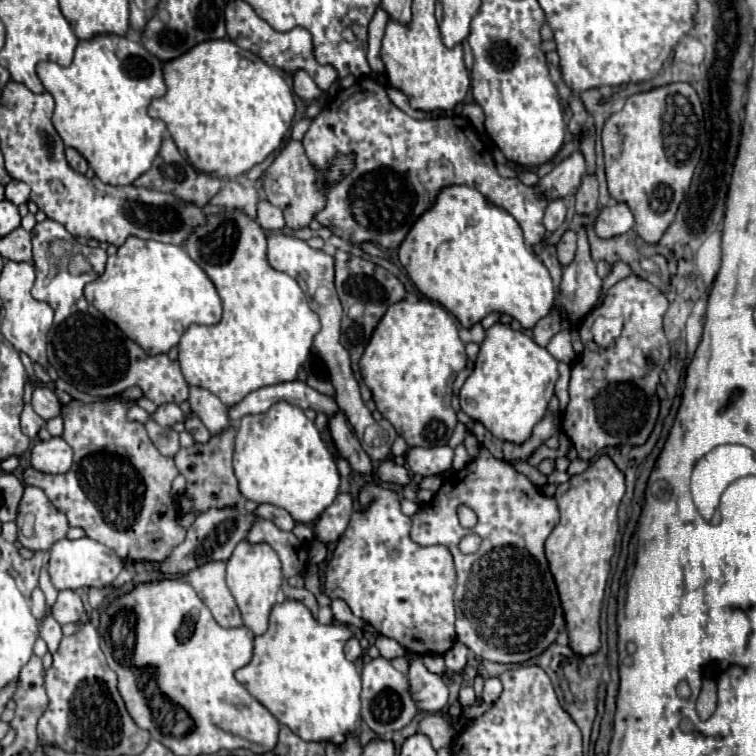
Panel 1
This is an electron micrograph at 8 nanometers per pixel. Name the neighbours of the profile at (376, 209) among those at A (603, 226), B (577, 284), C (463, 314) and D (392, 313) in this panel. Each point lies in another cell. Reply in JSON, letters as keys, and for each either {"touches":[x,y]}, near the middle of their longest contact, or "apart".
{"A":"apart","B":"apart","C":{"touches":[486,197]},"D":"apart"}

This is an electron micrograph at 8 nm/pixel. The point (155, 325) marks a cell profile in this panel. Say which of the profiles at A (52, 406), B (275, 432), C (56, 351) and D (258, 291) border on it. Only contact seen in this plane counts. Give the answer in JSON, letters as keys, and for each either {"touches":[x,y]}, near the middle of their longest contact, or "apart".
{"A":"apart","B":"apart","C":{"touches":[112,321]},"D":{"touches":[214,287]}}

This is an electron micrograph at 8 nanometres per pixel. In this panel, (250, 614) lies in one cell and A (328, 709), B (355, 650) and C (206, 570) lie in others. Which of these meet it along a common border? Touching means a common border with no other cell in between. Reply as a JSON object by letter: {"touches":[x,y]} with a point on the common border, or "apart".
{"A":{"touches":[268,619]},"B":"apart","C":{"touches":[232,594]}}

